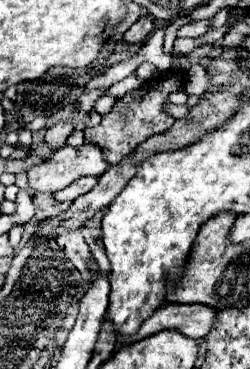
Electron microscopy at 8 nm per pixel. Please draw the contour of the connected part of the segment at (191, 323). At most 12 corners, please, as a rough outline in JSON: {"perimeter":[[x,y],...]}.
{"perimeter":[[200,304],[160,306],[138,334],[122,340],[134,344],[164,328],[204,338],[216,310]]}

